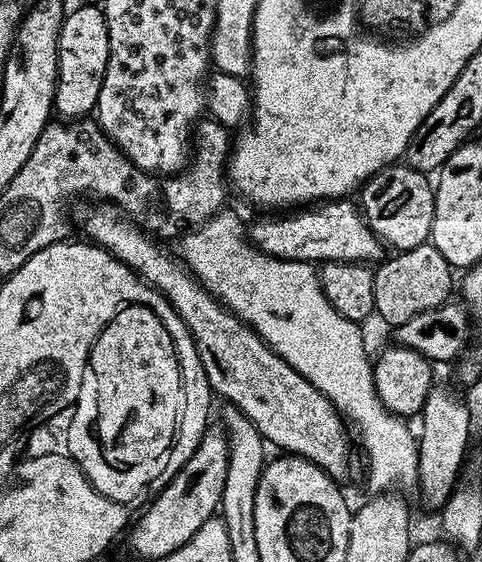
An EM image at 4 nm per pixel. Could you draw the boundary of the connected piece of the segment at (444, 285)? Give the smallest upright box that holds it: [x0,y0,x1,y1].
[372,242,454,326]

